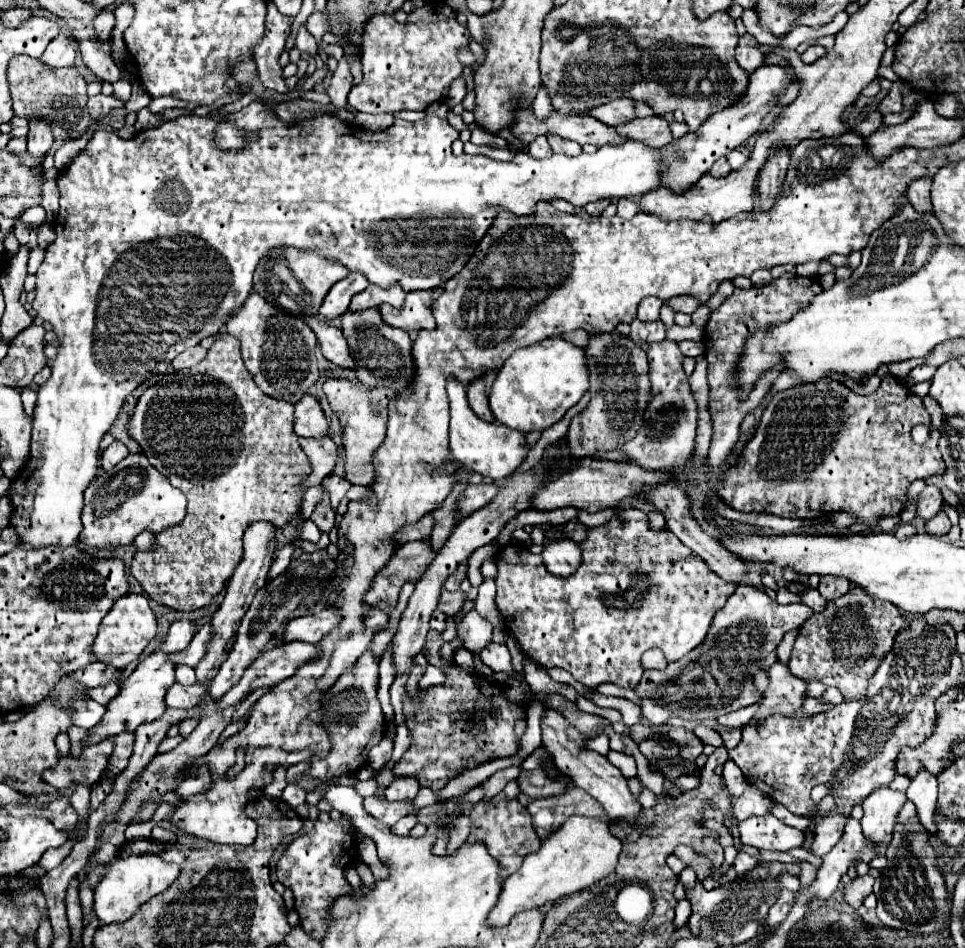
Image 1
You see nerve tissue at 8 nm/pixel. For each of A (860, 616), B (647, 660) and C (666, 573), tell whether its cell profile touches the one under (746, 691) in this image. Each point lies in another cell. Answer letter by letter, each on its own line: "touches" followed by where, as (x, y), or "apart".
A: touches (806, 620)
B: touches (657, 670)
C: touches (708, 628)

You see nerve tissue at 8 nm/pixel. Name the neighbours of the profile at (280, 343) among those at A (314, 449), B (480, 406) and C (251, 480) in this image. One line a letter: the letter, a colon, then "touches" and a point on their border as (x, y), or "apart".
A: apart
B: apart
C: touches (251, 374)

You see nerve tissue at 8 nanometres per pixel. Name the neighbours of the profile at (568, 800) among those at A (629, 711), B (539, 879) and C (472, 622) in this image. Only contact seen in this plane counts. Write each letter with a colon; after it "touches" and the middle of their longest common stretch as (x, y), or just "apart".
A: apart
B: touches (577, 815)
C: apart

